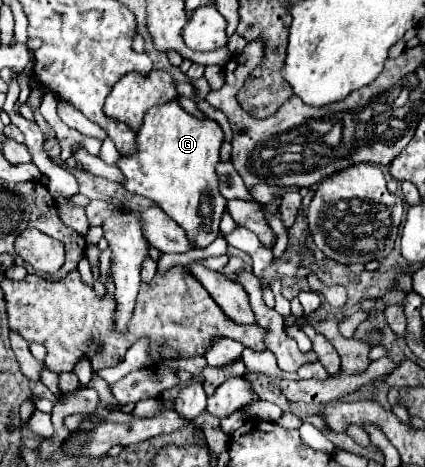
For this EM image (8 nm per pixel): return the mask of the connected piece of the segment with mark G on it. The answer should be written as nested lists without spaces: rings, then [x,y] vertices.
[[[179,100],[159,104],[147,110],[139,130],[139,150],[133,156],[123,156],[119,168],[125,176],[125,190],[147,196],[185,228],[189,240],[205,248],[219,232],[219,220],[227,200],[219,192],[217,164],[223,144],[223,128],[211,118],[197,118],[185,112]]]

